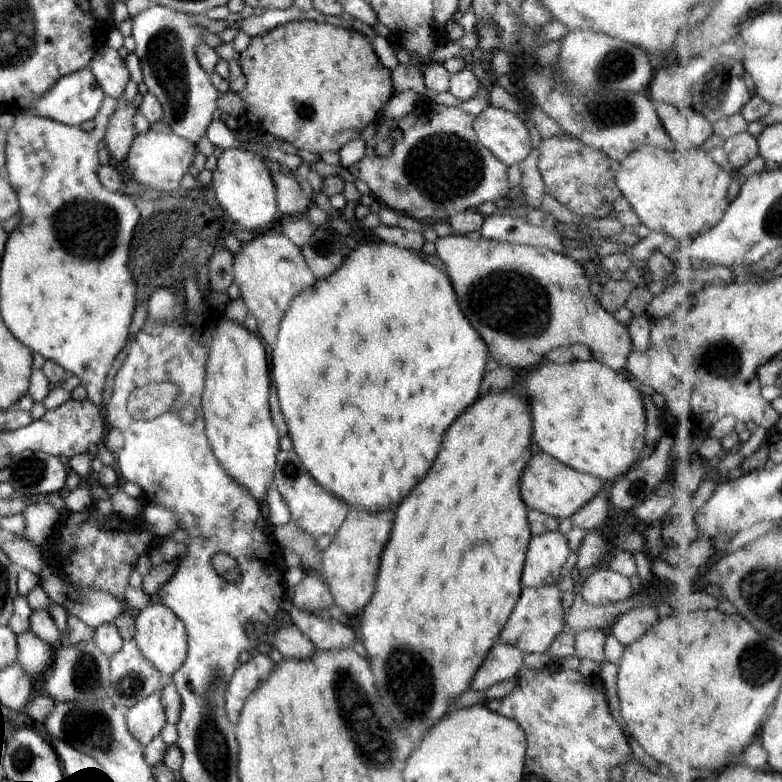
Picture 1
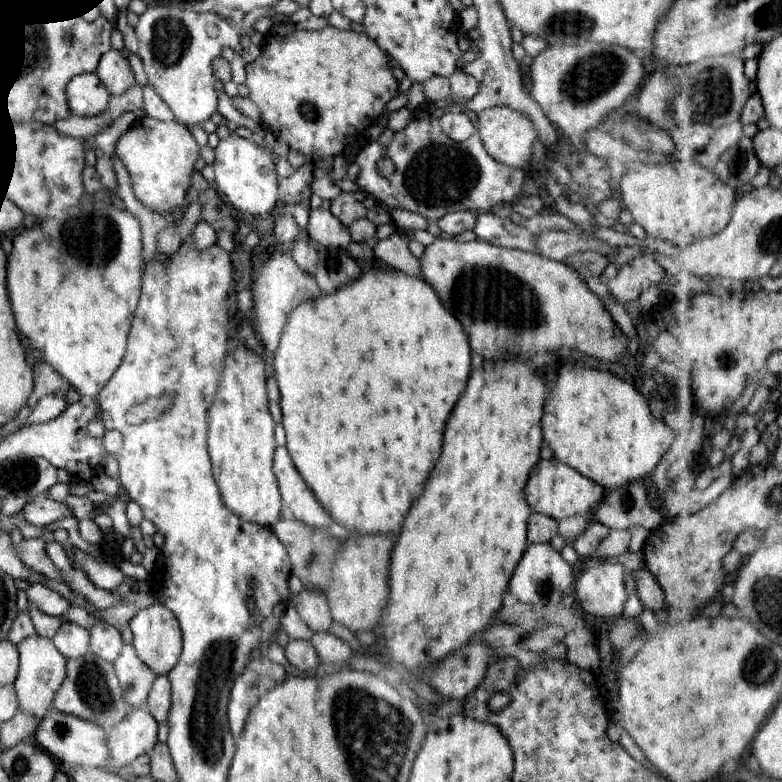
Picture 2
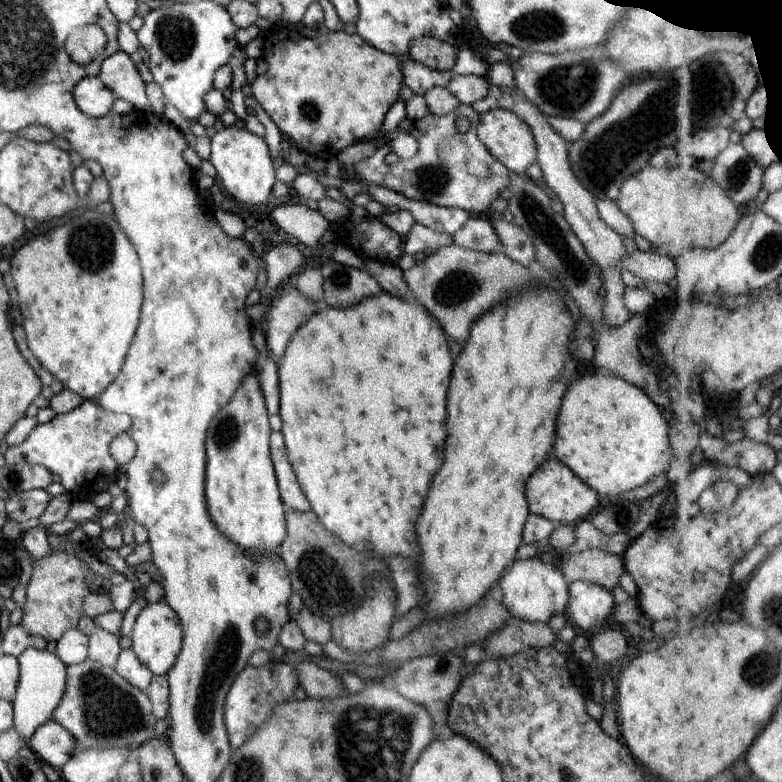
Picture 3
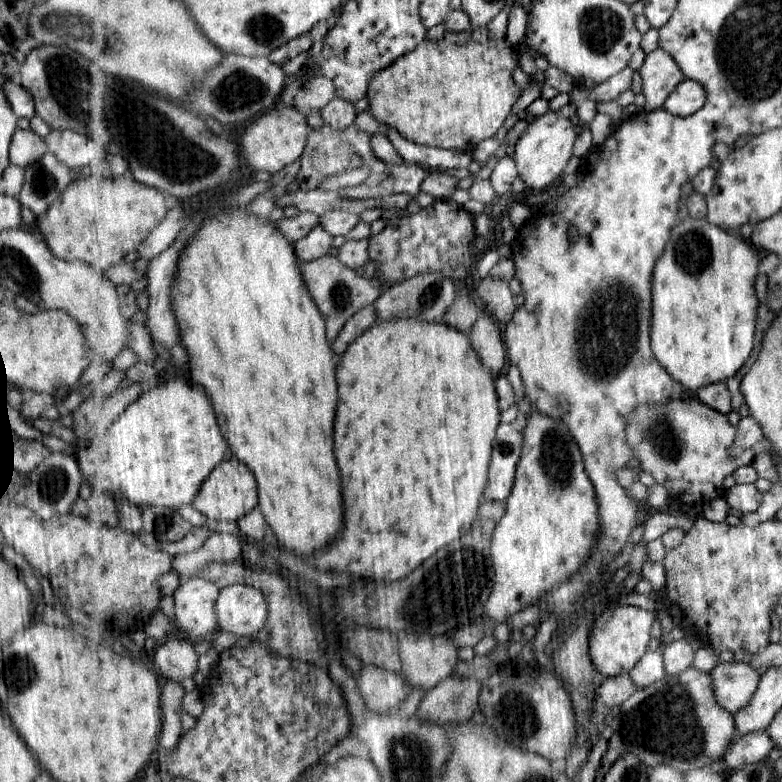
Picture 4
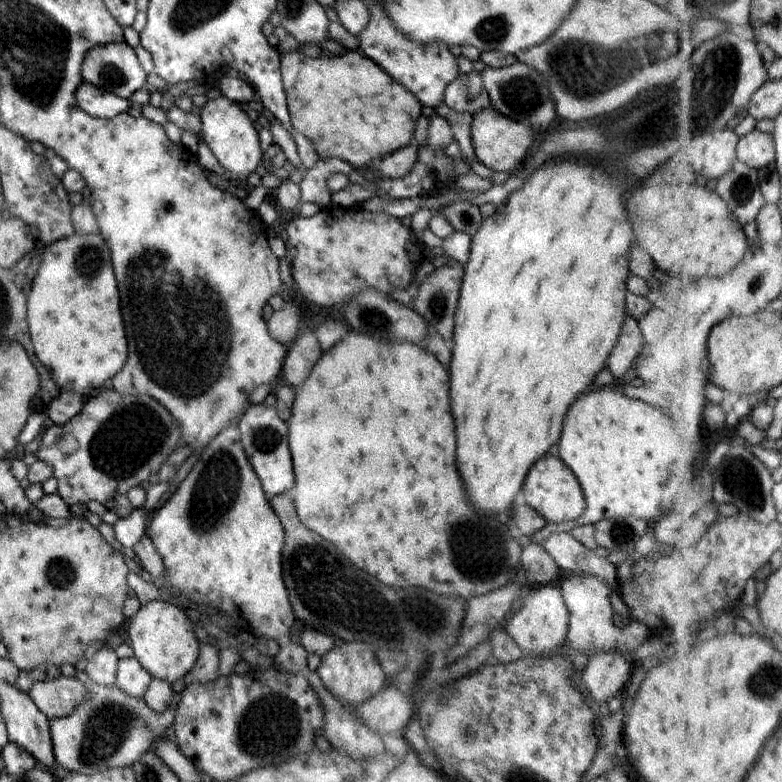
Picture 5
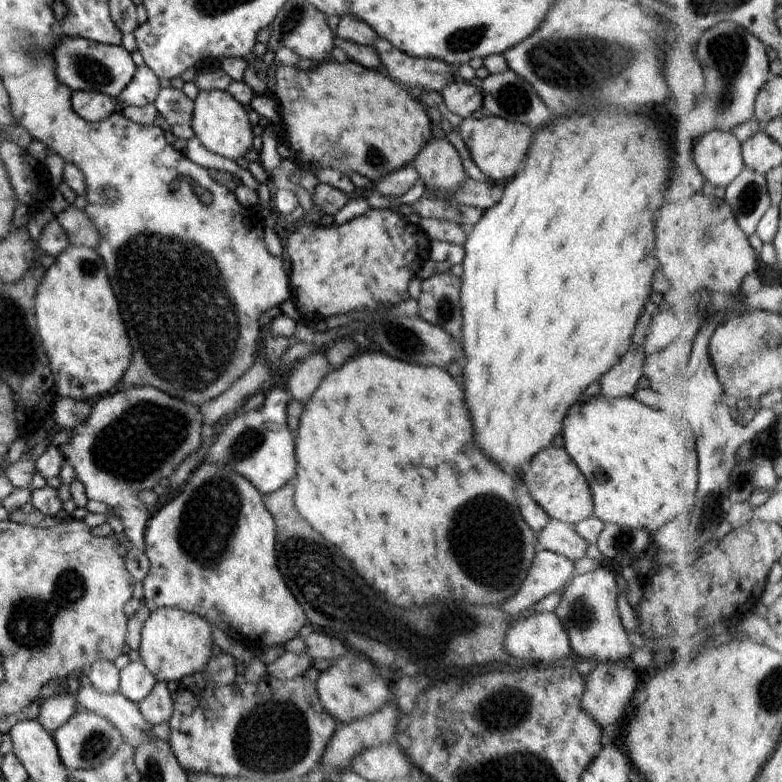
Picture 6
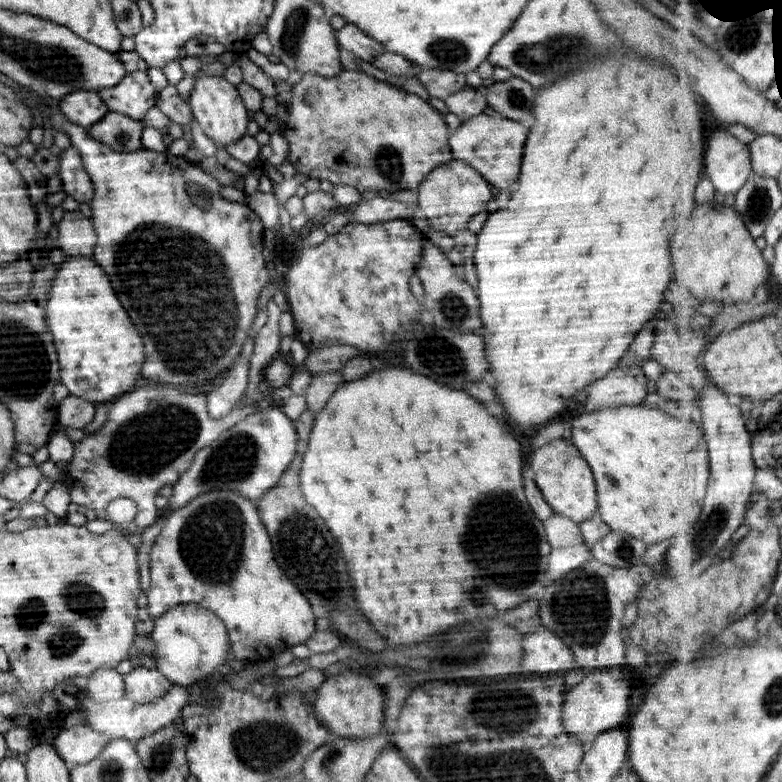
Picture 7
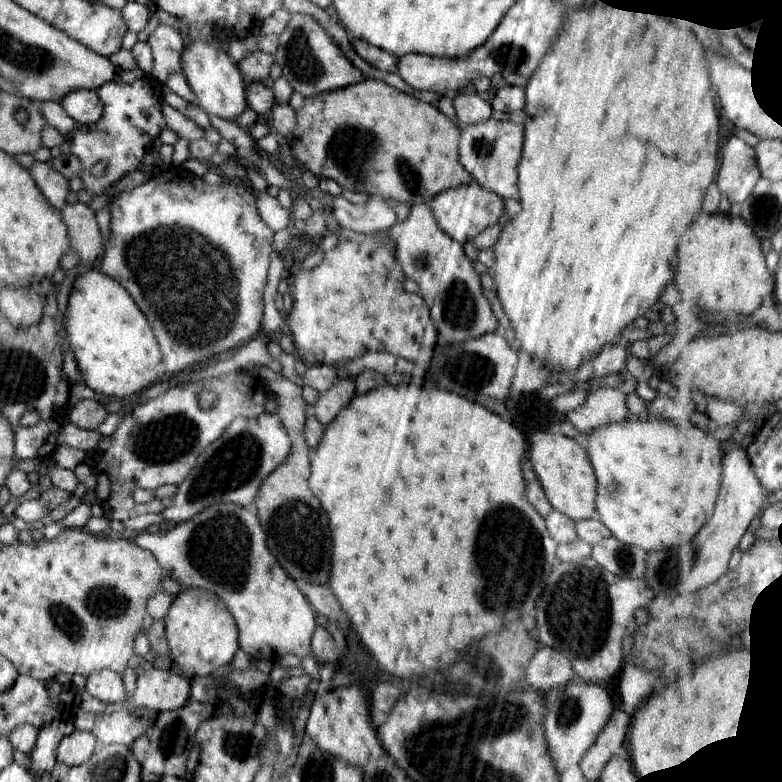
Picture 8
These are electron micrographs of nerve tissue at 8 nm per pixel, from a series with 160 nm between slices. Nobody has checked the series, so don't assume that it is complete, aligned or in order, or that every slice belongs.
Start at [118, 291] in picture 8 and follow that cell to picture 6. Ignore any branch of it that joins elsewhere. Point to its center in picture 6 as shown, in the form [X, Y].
[90, 350]

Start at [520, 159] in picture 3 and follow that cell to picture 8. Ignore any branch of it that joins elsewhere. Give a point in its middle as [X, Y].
[489, 151]

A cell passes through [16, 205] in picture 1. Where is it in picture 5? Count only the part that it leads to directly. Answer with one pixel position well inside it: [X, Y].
[11, 239]

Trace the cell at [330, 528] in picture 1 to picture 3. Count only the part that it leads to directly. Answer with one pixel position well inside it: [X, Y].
[293, 498]

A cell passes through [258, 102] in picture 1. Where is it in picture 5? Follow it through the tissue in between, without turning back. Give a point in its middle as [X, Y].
[350, 108]

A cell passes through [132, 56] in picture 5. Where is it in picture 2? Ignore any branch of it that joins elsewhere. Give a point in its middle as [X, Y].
[114, 71]

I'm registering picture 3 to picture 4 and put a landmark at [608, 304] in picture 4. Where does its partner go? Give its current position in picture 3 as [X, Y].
[173, 304]

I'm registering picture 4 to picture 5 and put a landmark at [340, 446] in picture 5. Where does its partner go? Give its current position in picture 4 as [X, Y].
[441, 446]

